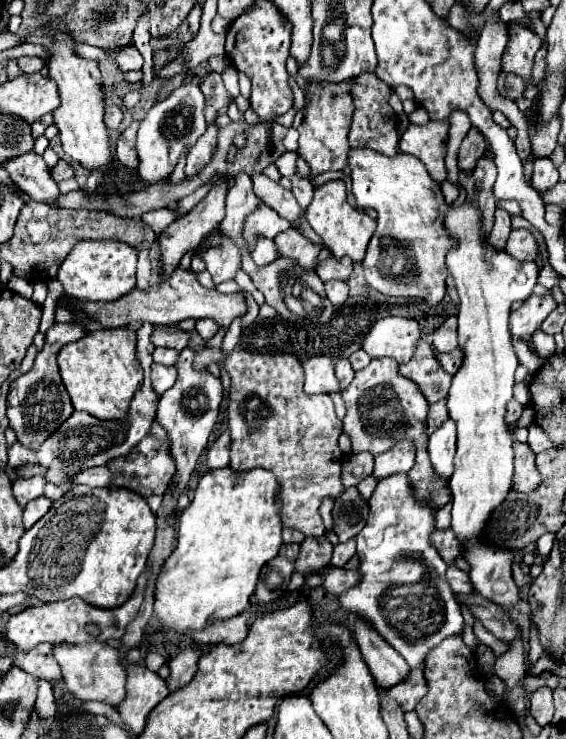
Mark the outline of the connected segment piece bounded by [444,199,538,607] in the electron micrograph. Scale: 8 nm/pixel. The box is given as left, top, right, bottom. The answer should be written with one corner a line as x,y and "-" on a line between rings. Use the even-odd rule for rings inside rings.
466,199
460,207
450,203
444,217
444,229
454,241
454,247
446,255
446,267
454,277
454,287
460,297
458,347
464,353
464,361
452,377
446,397
446,409
458,433
454,475
450,477
454,497
452,529
466,545
464,557
472,567
470,579
476,593
498,605
510,607
518,599
518,587
510,571
514,551
492,549
484,545
480,537
490,513
506,499
508,487
512,487
514,449
504,415
506,403
512,399
518,359
510,341
508,315
514,301
530,297
538,279
538,267
534,261
518,261
506,251
490,245
482,211
474,199

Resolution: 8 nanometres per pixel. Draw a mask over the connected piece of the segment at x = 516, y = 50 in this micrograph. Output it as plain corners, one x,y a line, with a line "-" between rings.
518,23
508,25
508,43
502,53
502,71
518,73
528,79
536,51
542,47
542,39
530,29
520,27

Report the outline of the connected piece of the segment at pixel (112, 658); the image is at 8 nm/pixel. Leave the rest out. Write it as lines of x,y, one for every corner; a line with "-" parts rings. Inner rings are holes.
90,641
84,645
52,645
52,653
62,669
62,679
72,695
82,701
104,701
112,707
124,699
126,671
118,661
118,651
106,643

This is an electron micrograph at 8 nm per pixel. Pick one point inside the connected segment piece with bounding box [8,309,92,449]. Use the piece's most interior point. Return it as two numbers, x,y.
38,402

